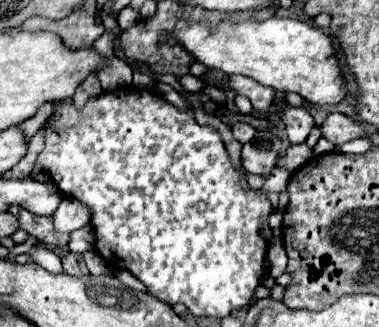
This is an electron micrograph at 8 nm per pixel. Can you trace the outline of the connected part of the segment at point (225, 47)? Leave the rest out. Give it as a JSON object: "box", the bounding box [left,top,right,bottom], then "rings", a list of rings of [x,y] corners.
{"box":[176,17,346,105],"rings":[[[270,17],[266,21],[246,19],[242,23],[224,19],[218,25],[216,33],[212,33],[206,21],[180,21],[176,37],[200,63],[226,75],[246,75],[276,91],[298,93],[304,101],[316,105],[336,105],[346,97],[344,75],[332,39],[322,29],[286,17]]]}

